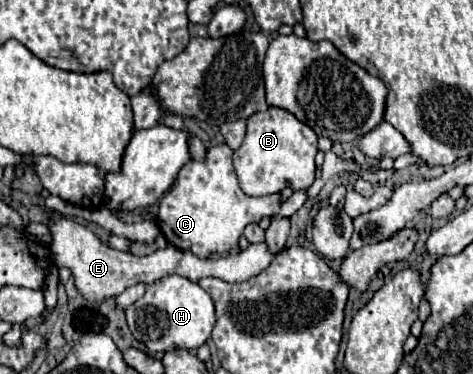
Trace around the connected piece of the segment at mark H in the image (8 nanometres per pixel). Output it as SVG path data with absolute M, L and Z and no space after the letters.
M172 274L146 286L146 294L126 308L126 320L134 338L154 354L172 348L194 350L202 346L210 338L216 314L212 298L196 282Z

